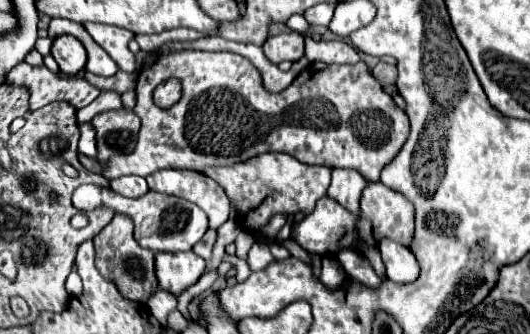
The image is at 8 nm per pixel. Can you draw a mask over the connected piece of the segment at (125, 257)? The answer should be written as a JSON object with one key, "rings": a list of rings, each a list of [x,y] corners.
{"rings":[[[115,215],[115,219],[93,239],[95,243],[95,267],[99,273],[103,273],[109,281],[113,281],[121,295],[125,295],[131,301],[147,303],[147,299],[159,289],[153,257],[155,253],[141,247],[133,237],[133,221],[129,215]]]}

